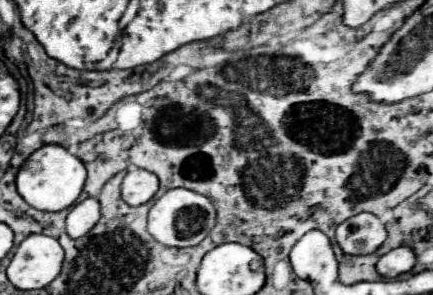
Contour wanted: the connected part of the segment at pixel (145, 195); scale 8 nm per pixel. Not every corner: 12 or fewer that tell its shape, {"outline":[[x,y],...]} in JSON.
{"outline":[[131,168],[121,196],[129,206],[153,198],[159,180],[153,172]]}

